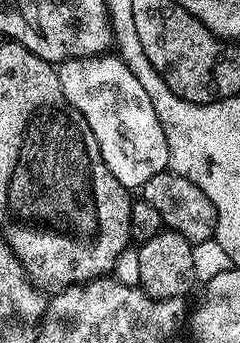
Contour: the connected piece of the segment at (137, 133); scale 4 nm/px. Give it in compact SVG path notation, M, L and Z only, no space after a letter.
M91 56L58 64L61 89L69 105L85 117L109 173L125 188L142 189L149 177L168 170L169 141L165 141L165 129L161 129L157 109L153 109L145 85L137 81L121 58L107 58Z

